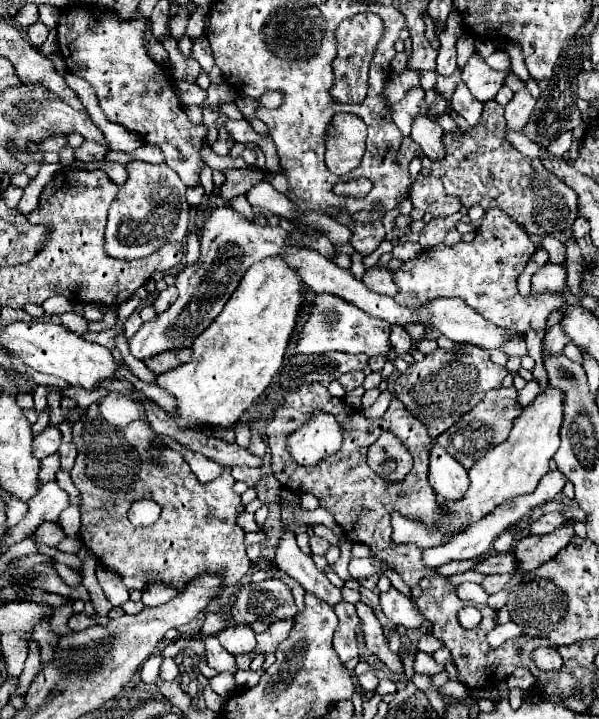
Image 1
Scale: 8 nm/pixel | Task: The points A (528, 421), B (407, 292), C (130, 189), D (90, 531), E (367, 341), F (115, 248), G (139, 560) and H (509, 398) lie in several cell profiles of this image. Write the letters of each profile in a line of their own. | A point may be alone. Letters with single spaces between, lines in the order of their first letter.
A
B
C F
D G
E
H

